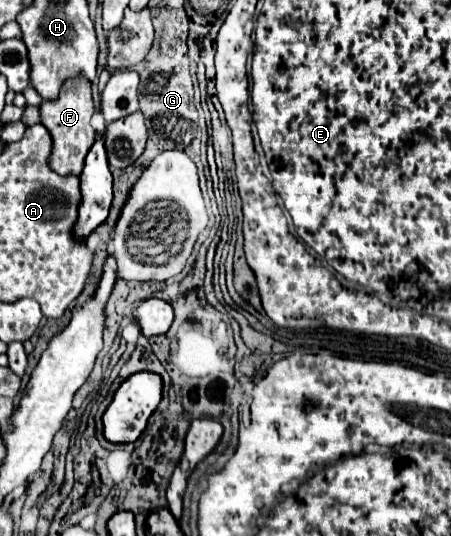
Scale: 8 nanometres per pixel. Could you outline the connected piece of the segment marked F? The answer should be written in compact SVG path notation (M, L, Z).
M82 74L68 78L64 82L64 88L60 88L60 94L56 100L46 100L40 106L42 124L50 130L54 148L52 148L52 168L58 174L80 174L84 168L84 158L88 150L92 148L92 142L96 140L96 130L90 126L90 118L94 114L94 102L92 102L92 86L90 80Z

